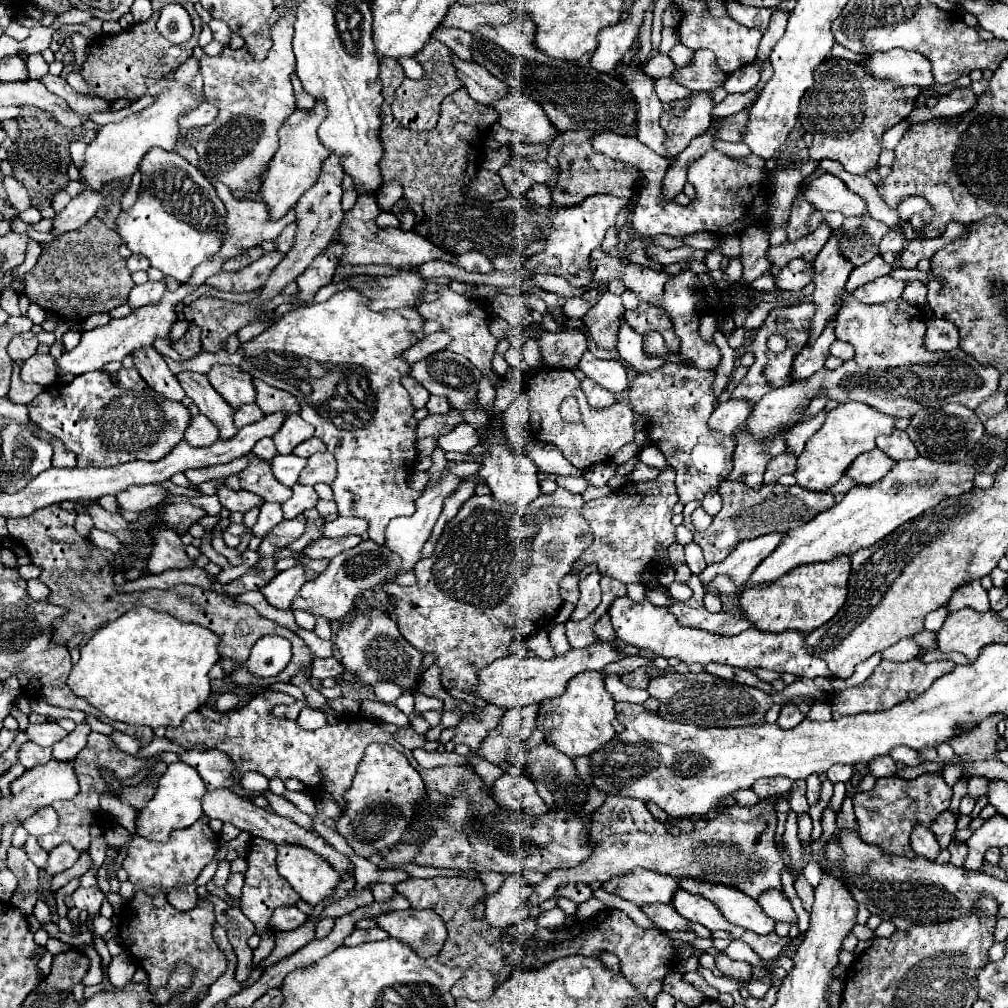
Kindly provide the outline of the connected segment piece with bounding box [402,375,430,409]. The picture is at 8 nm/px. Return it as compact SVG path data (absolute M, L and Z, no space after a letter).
M406 375L406 377L402 379L402 385L404 385L404 389L410 393L410 399L412 399L414 409L422 409L422 407L426 405L426 401L428 401L430 393L428 393L422 385L418 385L410 375Z

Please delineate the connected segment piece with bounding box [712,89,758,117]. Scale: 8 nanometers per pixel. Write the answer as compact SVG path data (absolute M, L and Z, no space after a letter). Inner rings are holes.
M754 89L754 91L748 91L748 93L740 93L740 95L728 95L722 103L718 103L712 111L712 115L714 117L730 117L730 115L734 115L734 113L738 113L738 111L742 111L746 105L750 105L752 101L756 101L756 97L758 97L758 91Z

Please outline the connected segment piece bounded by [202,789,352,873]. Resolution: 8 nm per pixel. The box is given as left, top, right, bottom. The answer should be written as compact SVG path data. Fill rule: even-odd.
M222 789L222 791L208 791L208 793L204 795L204 799L202 799L202 809L204 809L204 813L206 813L208 817L220 819L220 821L228 821L228 823L236 825L240 831L246 831L246 833L250 833L250 835L254 835L254 837L264 837L264 839L268 839L268 841L272 841L272 843L296 843L296 845L308 847L308 849L312 849L314 853L322 855L338 873L346 873L348 869L352 869L352 863L350 863L342 853L338 853L332 845L328 845L320 835L298 827L296 823L292 823L292 821L286 819L286 817L280 817L280 815L276 815L276 813L268 813L266 809L258 809L258 807L254 807L248 799L238 797L238 795L232 793L232 791L226 791L226 789Z

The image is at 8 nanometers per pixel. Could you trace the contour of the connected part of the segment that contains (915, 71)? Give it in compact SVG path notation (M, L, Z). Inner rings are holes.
M892 49L888 53L872 53L858 65L874 79L888 79L900 87L918 85L924 89L934 83L928 59L916 51Z

